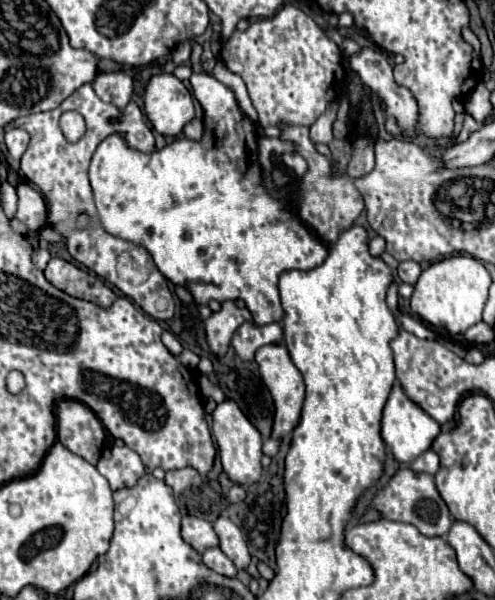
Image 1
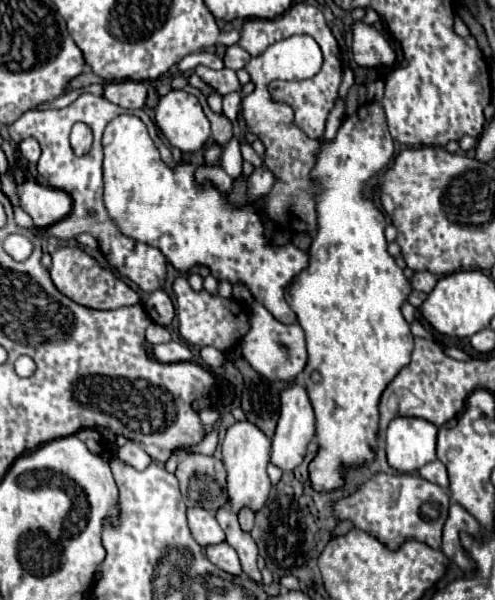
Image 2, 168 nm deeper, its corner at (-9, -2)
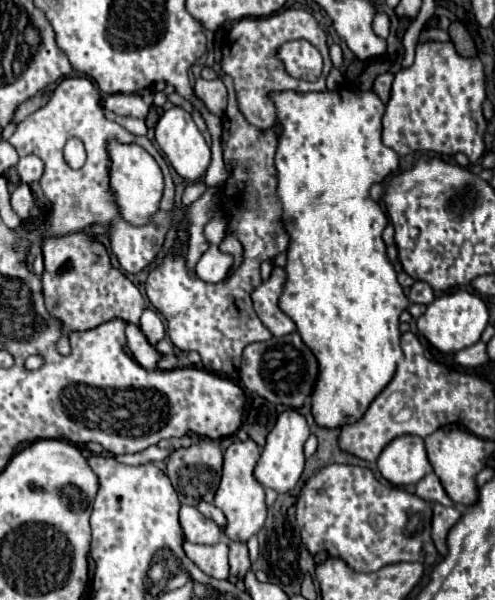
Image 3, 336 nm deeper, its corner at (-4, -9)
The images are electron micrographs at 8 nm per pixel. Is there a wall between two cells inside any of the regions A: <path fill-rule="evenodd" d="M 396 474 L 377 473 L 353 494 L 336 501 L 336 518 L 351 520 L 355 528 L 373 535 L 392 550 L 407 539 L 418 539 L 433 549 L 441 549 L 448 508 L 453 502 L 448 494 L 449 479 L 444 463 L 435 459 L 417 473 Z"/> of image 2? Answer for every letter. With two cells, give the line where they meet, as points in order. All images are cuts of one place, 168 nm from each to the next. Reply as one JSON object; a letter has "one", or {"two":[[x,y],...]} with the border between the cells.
{"A":{"two":[[417,473],[432,482],[436,482],[447,491]]}}

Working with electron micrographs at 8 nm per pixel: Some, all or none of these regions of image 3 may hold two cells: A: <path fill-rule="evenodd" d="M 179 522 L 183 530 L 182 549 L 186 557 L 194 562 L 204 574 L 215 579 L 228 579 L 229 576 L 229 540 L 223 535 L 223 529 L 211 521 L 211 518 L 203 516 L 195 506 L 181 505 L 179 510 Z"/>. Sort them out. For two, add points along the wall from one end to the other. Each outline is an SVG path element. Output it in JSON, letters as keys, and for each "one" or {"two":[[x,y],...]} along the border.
{"A":{"two":[[223,538],[211,544],[193,543],[184,539]]}}

